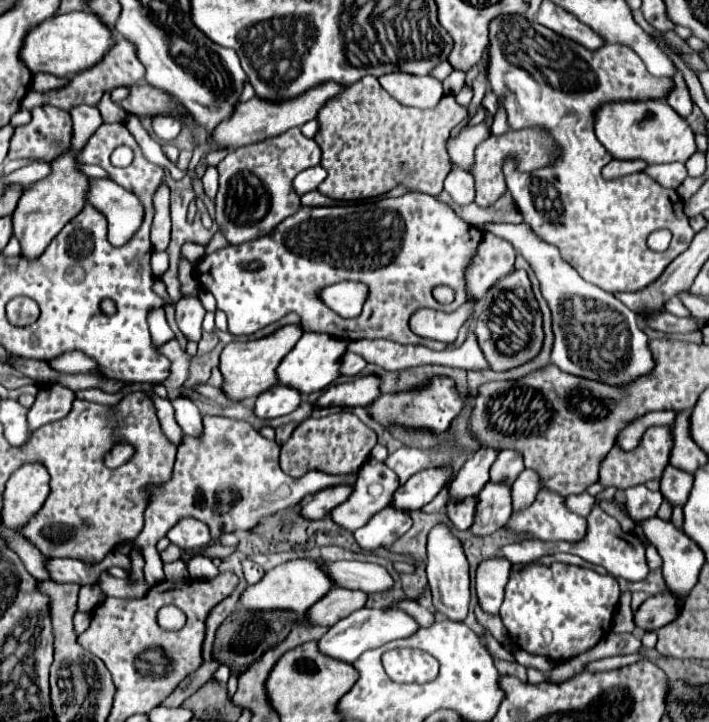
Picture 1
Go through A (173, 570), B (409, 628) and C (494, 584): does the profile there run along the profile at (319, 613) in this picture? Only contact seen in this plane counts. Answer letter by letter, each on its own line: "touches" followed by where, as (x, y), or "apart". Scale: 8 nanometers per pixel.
A: apart
B: touches (347, 616)
C: apart

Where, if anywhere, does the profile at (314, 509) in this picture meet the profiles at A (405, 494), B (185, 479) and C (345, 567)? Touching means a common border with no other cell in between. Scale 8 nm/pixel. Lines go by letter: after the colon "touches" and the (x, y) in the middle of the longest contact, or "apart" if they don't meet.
A: apart
B: touches (332, 486)
C: apart

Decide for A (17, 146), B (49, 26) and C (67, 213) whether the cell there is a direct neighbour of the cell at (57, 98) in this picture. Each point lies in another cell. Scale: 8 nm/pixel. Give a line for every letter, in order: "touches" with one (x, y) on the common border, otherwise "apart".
A: touches (51, 105)
B: touches (97, 62)
C: touches (82, 105)

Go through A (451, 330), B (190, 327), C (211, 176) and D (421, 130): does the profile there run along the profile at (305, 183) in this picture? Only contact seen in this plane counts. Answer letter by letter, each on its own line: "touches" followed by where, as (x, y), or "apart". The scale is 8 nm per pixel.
A: apart
B: apart
C: apart
D: touches (326, 175)

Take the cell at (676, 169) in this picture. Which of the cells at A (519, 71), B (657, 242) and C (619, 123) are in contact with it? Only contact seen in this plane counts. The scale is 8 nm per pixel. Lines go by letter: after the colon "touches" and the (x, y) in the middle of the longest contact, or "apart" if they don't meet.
A: touches (659, 182)
B: apart
C: touches (667, 162)

